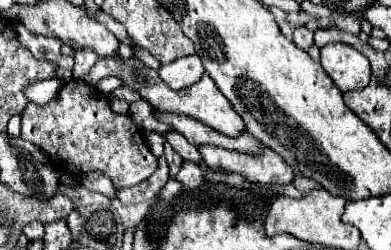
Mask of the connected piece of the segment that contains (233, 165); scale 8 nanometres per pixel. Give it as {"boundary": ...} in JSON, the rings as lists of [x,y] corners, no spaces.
{"boundary":[[[199,147],[199,151],[209,167],[241,173],[255,183],[289,183],[293,179],[291,165],[269,147],[263,147],[263,155],[243,155],[243,151],[223,151],[223,147]]]}

